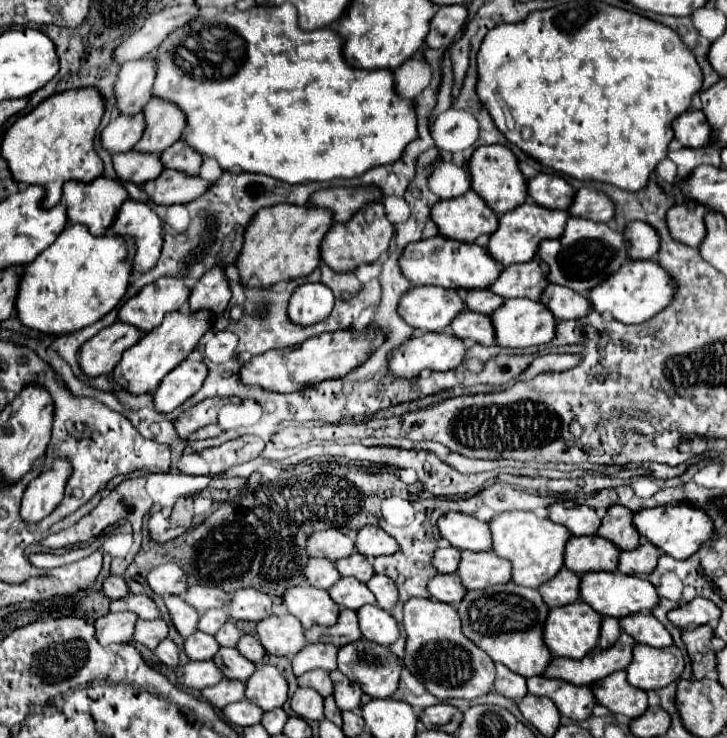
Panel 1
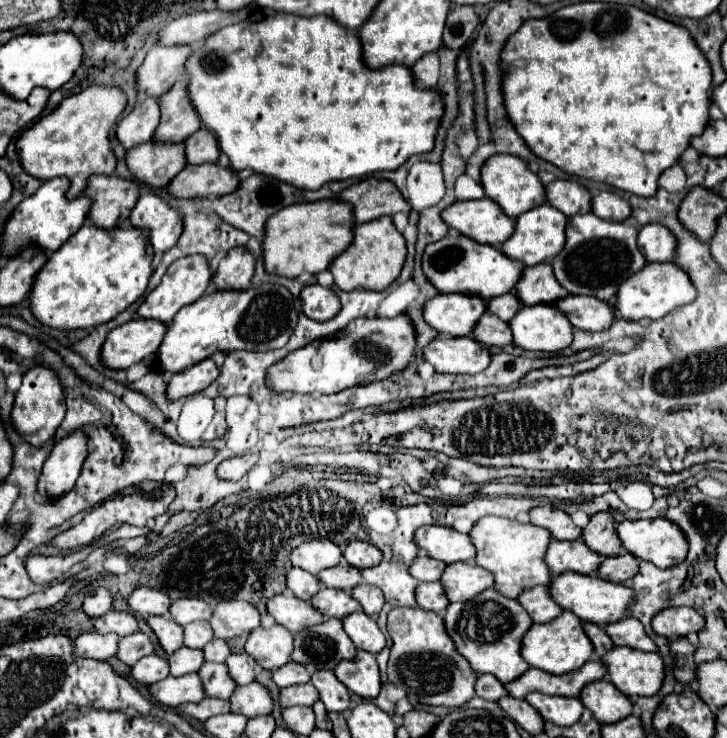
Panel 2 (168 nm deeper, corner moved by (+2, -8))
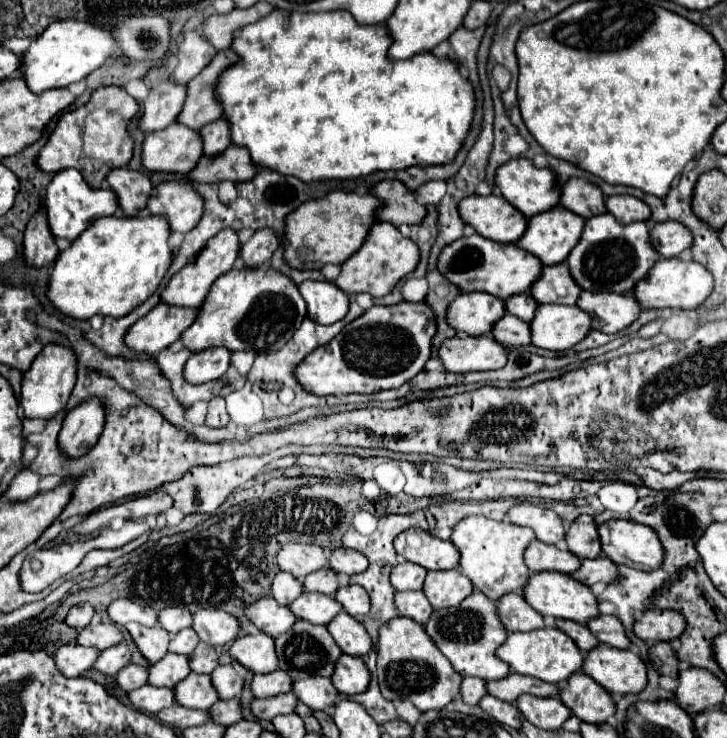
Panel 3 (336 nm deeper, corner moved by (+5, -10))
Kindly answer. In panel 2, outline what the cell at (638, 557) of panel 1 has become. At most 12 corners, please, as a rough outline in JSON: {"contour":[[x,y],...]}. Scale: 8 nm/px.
{"contour":[[632,553],[606,557],[598,575],[624,583],[638,573]]}

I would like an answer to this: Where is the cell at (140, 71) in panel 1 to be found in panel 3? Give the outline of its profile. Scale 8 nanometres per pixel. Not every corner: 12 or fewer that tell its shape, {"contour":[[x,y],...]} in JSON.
{"contour":[[187,31],[179,45],[179,65],[171,73],[177,83],[211,63],[217,49],[201,31]]}

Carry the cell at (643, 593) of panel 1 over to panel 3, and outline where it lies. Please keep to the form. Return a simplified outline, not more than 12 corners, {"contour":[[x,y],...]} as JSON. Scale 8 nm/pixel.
{"contour":[[541,571],[523,587],[543,617],[587,623],[597,599],[565,573]]}

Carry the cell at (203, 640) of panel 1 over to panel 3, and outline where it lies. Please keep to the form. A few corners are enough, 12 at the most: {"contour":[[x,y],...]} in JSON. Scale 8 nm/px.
{"contour":[[185,655],[149,665],[147,683],[175,687],[189,675]]}

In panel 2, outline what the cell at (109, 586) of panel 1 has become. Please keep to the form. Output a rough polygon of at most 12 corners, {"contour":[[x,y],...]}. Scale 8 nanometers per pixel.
{"contour":[[104,587],[86,595],[82,609],[100,617],[112,609],[112,593]]}

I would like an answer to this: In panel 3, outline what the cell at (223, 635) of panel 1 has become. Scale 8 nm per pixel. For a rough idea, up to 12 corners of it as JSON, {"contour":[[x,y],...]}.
{"contour":[[199,643],[189,655],[193,673],[213,673],[217,653]]}

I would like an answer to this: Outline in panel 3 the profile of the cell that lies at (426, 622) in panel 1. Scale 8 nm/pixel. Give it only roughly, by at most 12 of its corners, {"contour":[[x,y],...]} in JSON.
{"contour":[[405,617],[379,627],[387,701],[419,711],[459,697],[461,675]]}

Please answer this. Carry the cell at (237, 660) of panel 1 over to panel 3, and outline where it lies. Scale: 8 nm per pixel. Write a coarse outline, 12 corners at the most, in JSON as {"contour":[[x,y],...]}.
{"contour":[[189,673],[175,703],[207,711],[217,701],[209,675]]}

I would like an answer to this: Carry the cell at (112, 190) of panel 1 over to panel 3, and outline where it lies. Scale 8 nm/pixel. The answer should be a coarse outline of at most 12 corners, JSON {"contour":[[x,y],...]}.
{"contour":[[129,167],[107,175],[127,217],[141,215],[151,179]]}

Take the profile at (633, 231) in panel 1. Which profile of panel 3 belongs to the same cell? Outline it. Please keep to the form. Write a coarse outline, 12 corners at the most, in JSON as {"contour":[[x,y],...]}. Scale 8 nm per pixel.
{"contour":[[679,221],[655,223],[653,247],[677,257],[693,245],[693,233]]}

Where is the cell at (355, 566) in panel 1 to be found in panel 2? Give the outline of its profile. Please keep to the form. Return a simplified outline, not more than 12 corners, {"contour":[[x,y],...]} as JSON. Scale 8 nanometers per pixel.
{"contour":[[340,563],[318,573],[326,587],[352,591],[360,569]]}

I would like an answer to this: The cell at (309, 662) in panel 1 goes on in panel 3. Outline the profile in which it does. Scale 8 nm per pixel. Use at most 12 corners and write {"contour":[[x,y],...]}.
{"contour":[[281,669],[253,675],[255,699],[289,693],[293,681]]}

